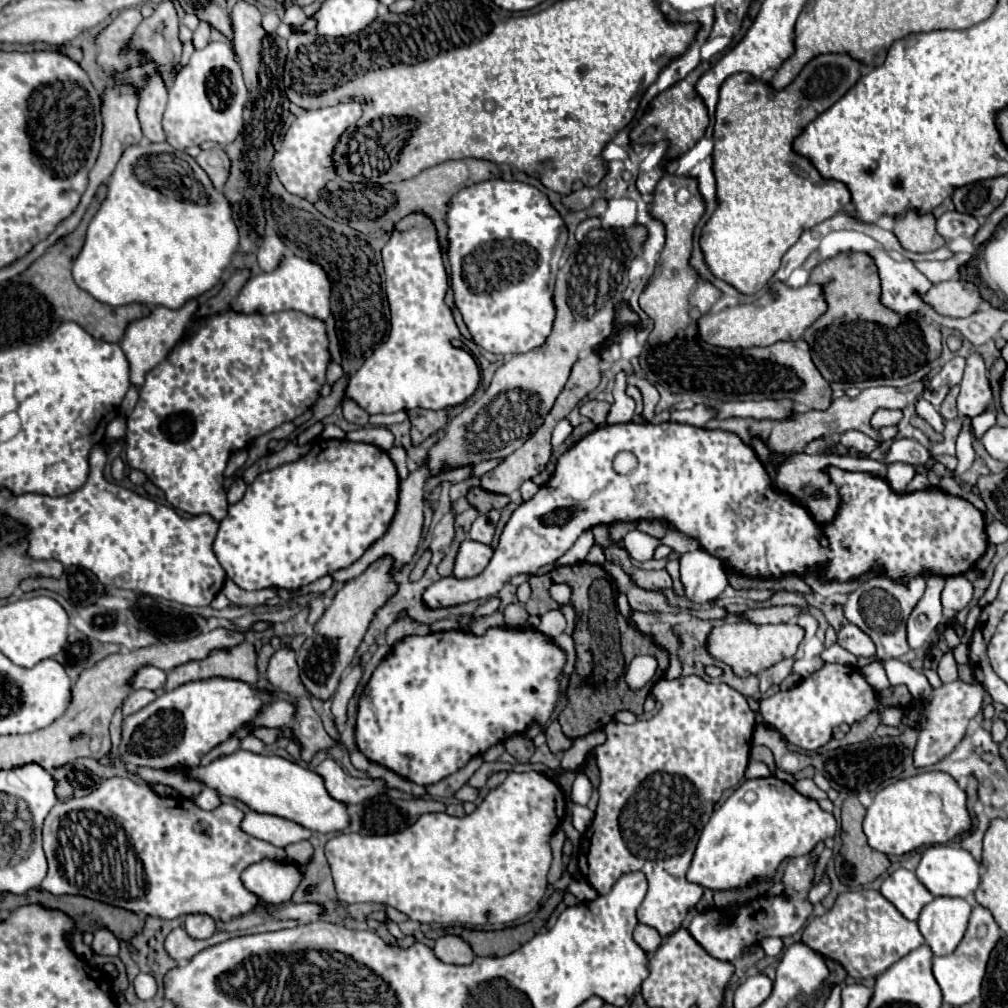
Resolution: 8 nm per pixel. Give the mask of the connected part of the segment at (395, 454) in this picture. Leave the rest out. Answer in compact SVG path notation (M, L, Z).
M393 446L391 450L387 450L387 454L391 456L391 460L395 462L397 466L397 472L399 472L399 478L405 480L409 476L409 468L407 468L407 452L403 446Z

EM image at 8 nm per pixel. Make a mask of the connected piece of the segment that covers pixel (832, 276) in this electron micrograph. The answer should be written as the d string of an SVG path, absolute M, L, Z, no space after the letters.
M843 252L821 264L817 264L811 272L809 284L817 284L823 288L823 296L827 302L827 312L819 316L803 334L803 340L813 348L817 334L817 370L823 378L835 388L847 390L851 386L865 390L871 386L893 386L903 388L911 382L923 380L931 364L941 356L941 332L935 324L925 324L923 318L909 314L907 318L899 318L899 314L879 306L879 276L873 260L865 252Z

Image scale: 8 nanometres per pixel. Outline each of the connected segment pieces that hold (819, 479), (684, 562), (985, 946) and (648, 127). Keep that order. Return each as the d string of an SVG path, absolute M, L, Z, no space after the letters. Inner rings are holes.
M753 436L751 438L755 452L769 464L775 466L775 480L777 486L781 490L787 490L789 494L803 498L809 504L809 510L815 514L815 518L819 518L819 522L827 522L827 518L835 516L835 506L839 506L839 496L835 494L835 486L831 486L831 482L827 482L827 474L823 474L823 468L827 466L837 466L843 470L855 470L855 472L867 472L867 474L879 474L879 476L887 476L887 466L871 460L871 458L851 458L851 456L837 456L837 454L807 454L807 452L793 452L783 460L777 460L779 454L773 452L767 442L761 436Z
M703 550L683 554L679 564L685 596L695 604L715 602L729 584L723 564L717 558L703 554Z
M975 906L973 912L971 912L971 918L969 918L965 938L955 948L955 952L949 954L949 956L933 958L933 976L935 976L937 984L941 986L943 1000L947 1004L961 1006L961 1004L967 1004L981 994L981 982L983 982L983 976L985 976L987 960L989 960L989 954L991 954L991 950L993 950L993 946L997 944L999 938L1001 938L999 926L995 924L991 912L987 908Z
M699 66L695 72L691 72L687 78L683 78L675 86L671 86L665 92L661 92L659 96L655 96L649 112L637 122L637 126L629 134L631 146L637 146L637 144L641 144L641 146L653 144L655 146L661 140L667 140L669 146L667 146L665 158L673 160L681 152L685 154L689 148L695 146L697 140L703 138L705 128L709 124L709 118L707 118L707 110L705 110L701 98L695 94L695 82L699 80L699 74L703 74L703 66Z

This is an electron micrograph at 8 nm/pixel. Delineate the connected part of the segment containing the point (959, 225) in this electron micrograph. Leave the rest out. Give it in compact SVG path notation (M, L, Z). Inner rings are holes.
M945 212L939 220L937 220L937 232L945 238L945 240L955 240L959 236L965 238L973 238L973 234L977 232L979 224L975 218L971 218L969 214L959 214L959 212Z

